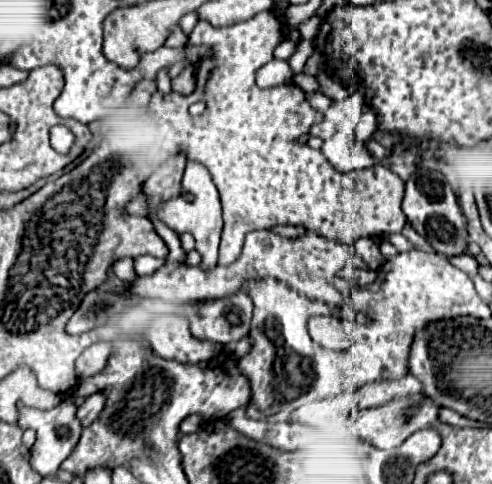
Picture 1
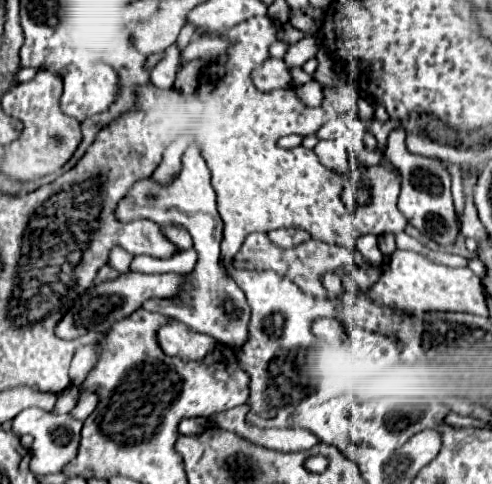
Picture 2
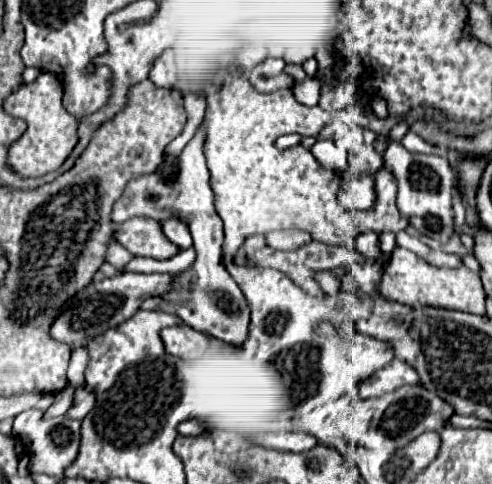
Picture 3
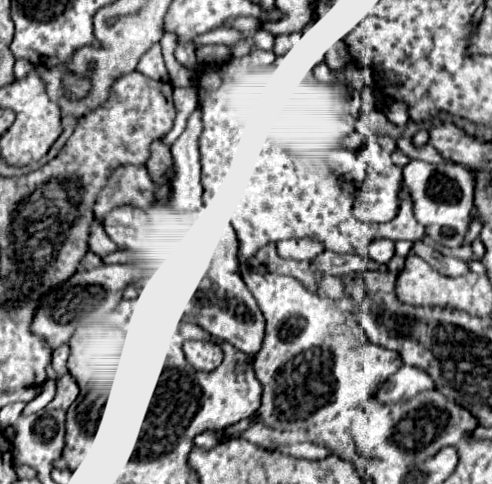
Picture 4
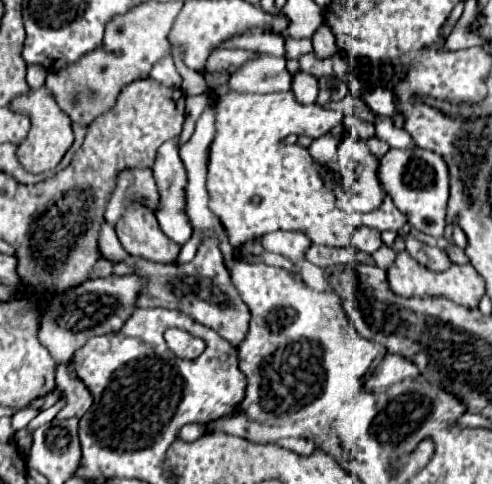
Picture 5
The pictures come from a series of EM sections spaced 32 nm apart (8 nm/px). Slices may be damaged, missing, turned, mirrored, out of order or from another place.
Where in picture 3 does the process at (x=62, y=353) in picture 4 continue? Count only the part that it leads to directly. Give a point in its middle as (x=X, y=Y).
(x=79, y=361)

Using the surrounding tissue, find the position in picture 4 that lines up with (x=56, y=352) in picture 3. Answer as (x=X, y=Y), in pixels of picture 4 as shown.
(x=43, y=344)

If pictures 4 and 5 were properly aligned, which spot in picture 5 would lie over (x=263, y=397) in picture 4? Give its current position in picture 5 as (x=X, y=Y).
(x=249, y=389)

